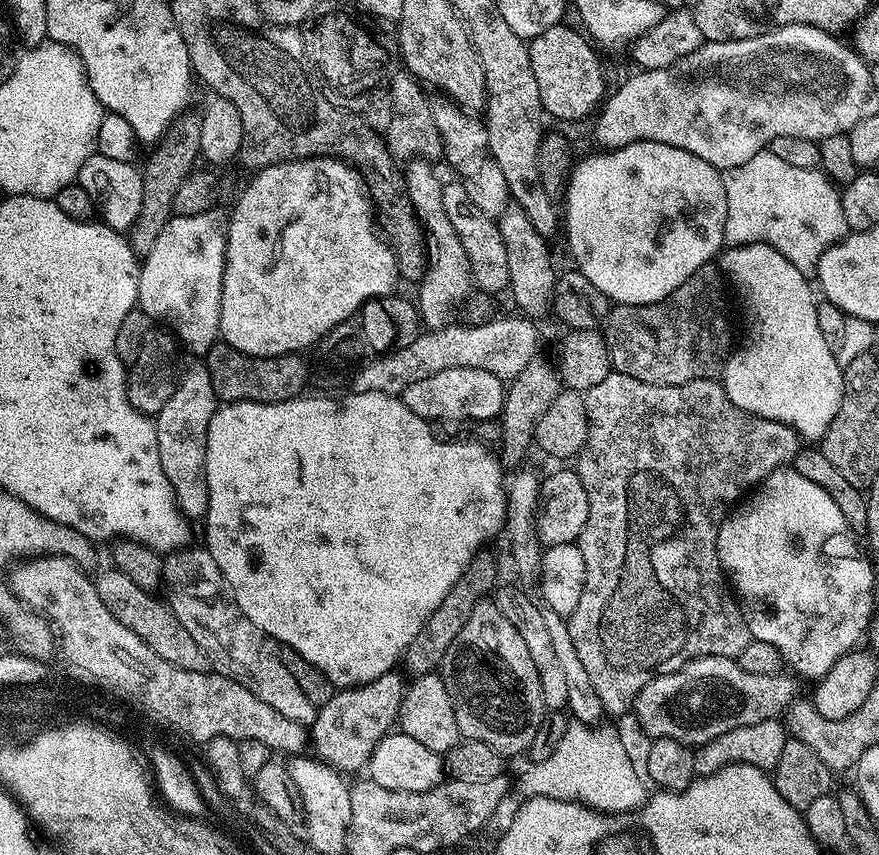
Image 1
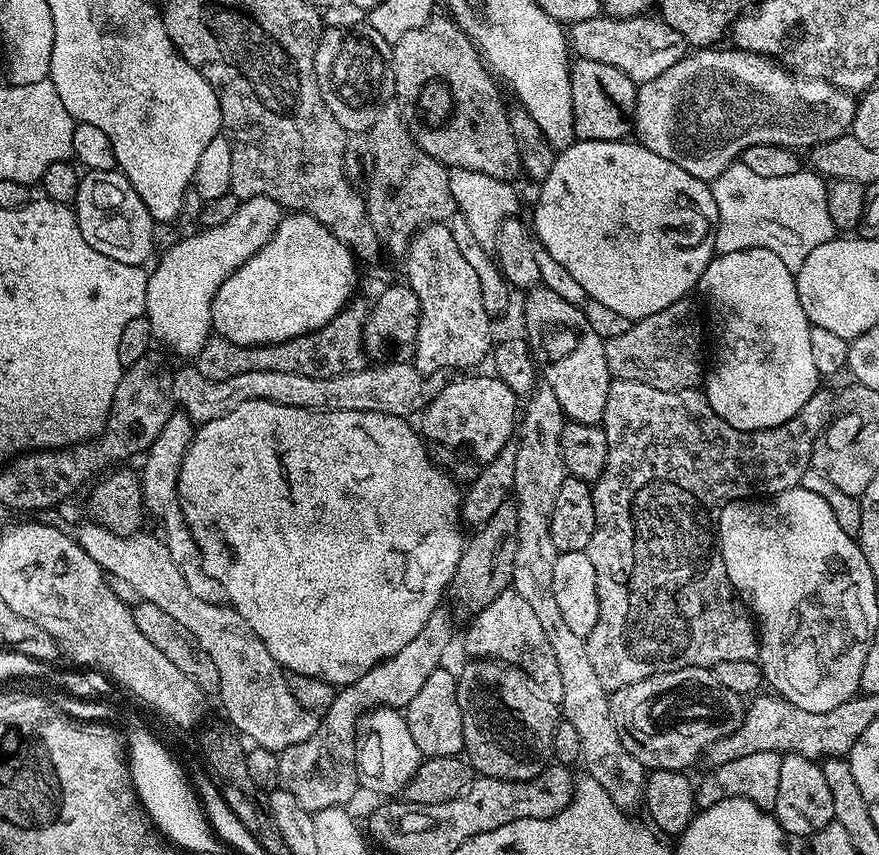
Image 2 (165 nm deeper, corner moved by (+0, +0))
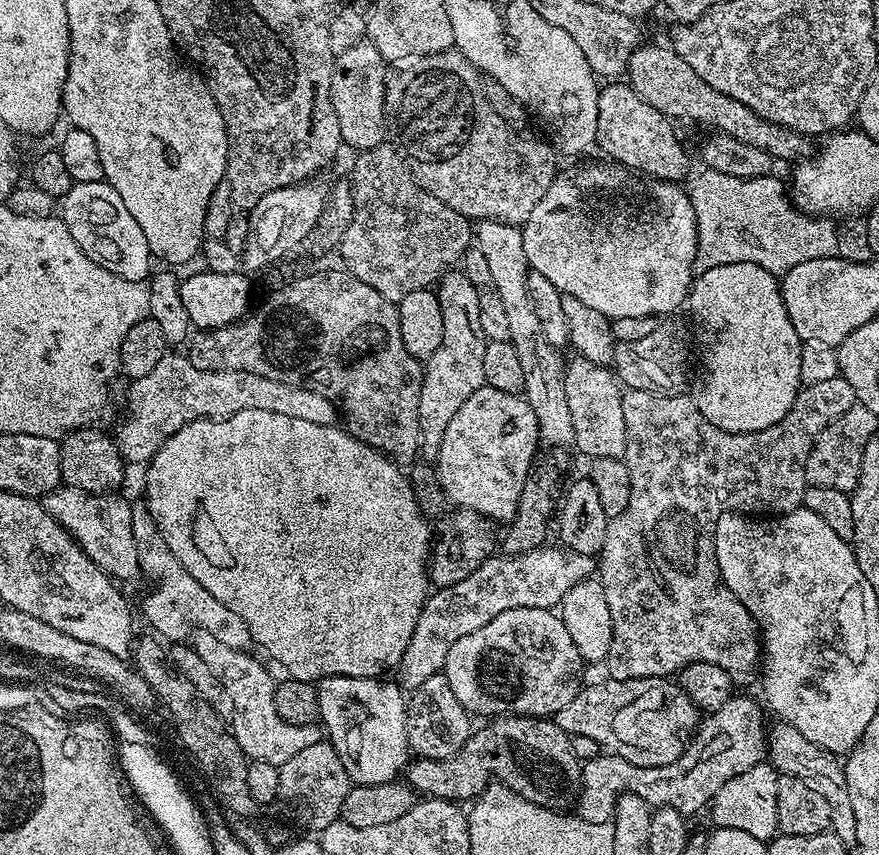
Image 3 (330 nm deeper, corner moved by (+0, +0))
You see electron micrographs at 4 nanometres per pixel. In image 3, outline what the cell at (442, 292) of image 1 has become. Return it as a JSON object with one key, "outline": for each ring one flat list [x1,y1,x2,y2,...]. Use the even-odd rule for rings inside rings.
{"outline":[[449,270,441,275,436,293,439,298,439,306,442,309,442,340,438,350,424,364,424,377,422,378,422,390,418,398,418,426,420,427,420,452,436,458,440,455,440,443,442,434,446,434,446,426,450,426,450,418,458,414,462,402,474,394,474,390,485,387,484,371,482,370,482,358,486,358,486,346,488,340,484,337,482,321,478,319,478,302,480,293,468,278,460,270]]}

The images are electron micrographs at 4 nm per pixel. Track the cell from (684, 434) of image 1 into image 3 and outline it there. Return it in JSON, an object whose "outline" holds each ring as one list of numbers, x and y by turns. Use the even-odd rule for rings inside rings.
{"outline":[[844,376,829,378,826,382,814,382,803,385,800,393,794,398,790,410,774,426,766,426,766,430,757,432,727,432,714,422,710,422,698,410,695,399,685,394,661,394,646,390,627,389,622,398,622,414,626,418,626,446,623,461,630,474,630,502,626,502,626,510,622,514,611,517,606,530,606,542,602,542,602,550,598,557,598,579,602,590,606,594,606,606,610,606,610,622,612,623,612,637,606,667,607,675,614,680,637,680,638,678,671,677,679,673,680,669,694,662,710,662,714,666,722,666,726,674,730,674,733,685,757,683,758,673,762,668,762,633,756,619,742,606,742,602,726,586,720,576,720,567,716,561,716,523,718,518,726,512,737,511,736,504,776,504,776,512,783,514,793,512,804,503,804,489,809,482,806,478,806,458,810,458,810,450,818,438,818,434,826,425,832,424,846,410,857,404,854,386,846,382]]}

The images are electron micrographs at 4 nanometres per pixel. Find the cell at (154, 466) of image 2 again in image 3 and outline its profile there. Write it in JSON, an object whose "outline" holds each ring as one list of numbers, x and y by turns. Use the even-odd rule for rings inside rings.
{"outline":[[147,503,132,504,132,529,134,542,138,546,139,575,144,575,152,583,152,589,144,600,144,616,153,628,149,628,153,633,159,634,168,642,184,642,196,629,209,632,214,638,218,638,218,642,224,642,231,648,248,650,253,647,254,641,246,622,242,622,242,618,238,618,234,610,218,602,218,598,214,598,214,594,210,594,206,586,201,586,195,578,186,574,182,562,178,562,170,546,166,546,154,518,148,513]]}

